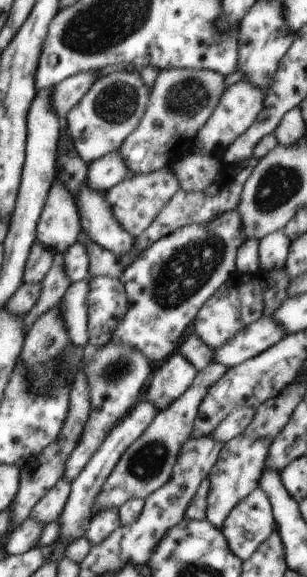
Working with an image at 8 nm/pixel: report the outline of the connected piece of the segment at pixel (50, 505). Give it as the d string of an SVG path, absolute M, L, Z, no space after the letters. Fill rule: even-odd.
M60 480L52 486L46 496L42 498L33 508L30 518L42 524L48 524L57 520L65 508L71 490L70 482Z

